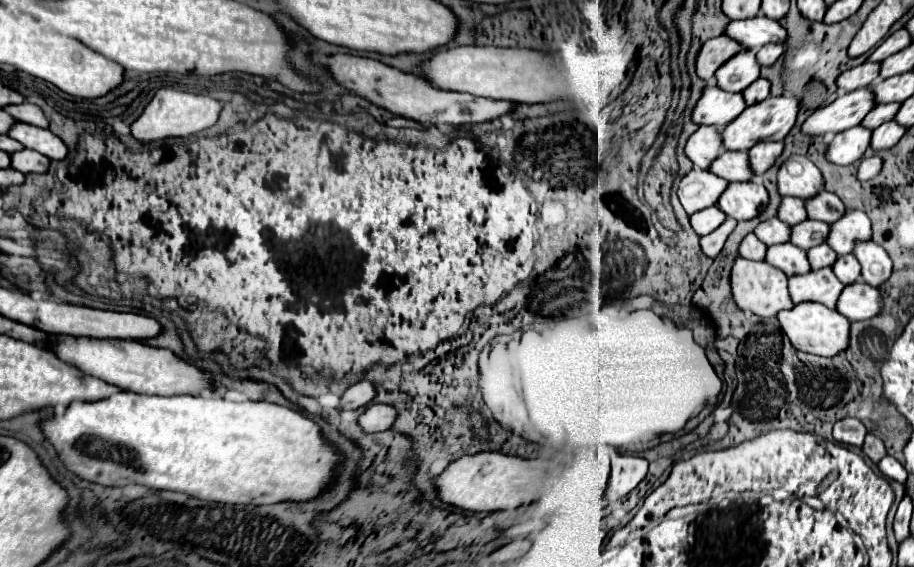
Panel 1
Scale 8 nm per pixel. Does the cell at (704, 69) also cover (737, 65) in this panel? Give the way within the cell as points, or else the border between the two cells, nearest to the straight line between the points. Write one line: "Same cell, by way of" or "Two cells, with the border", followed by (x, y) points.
Two cells, with the border (714, 82), (716, 70), (721, 65), (724, 65), (724, 62), (727, 62), (732, 56), (745, 49)

